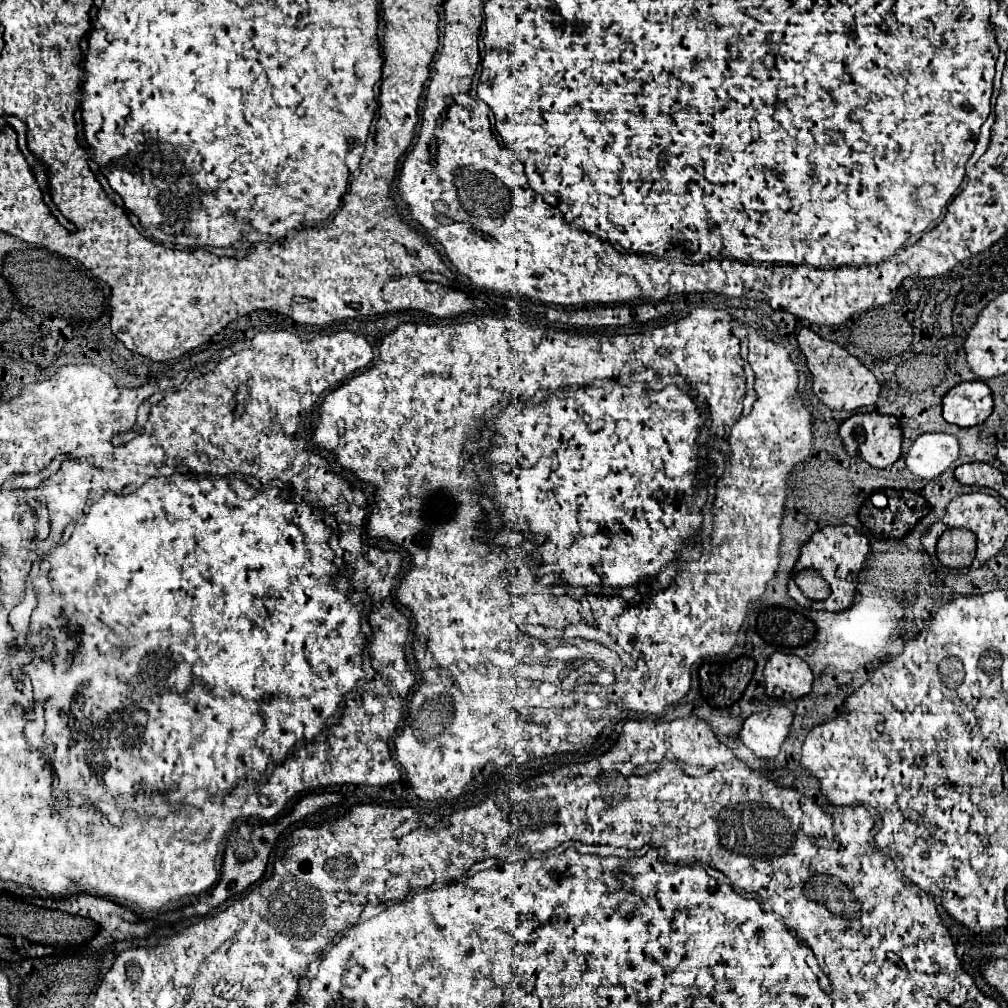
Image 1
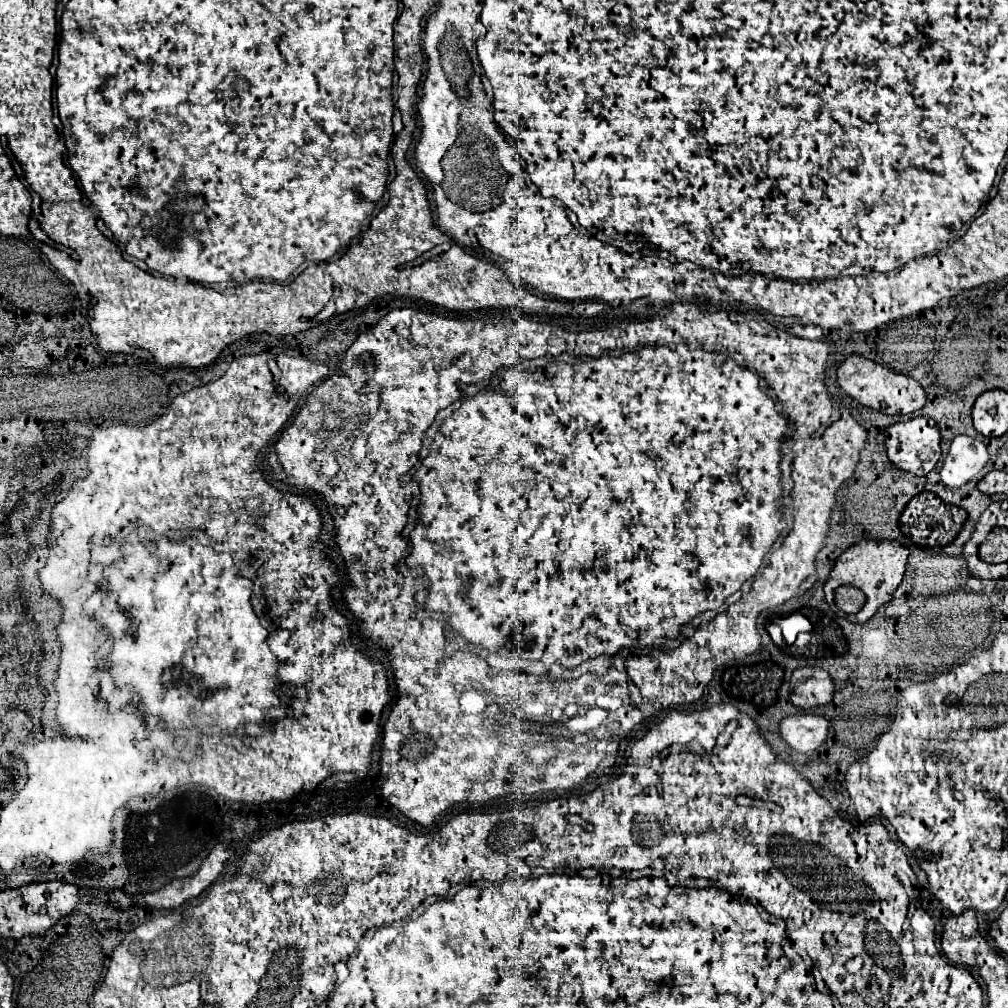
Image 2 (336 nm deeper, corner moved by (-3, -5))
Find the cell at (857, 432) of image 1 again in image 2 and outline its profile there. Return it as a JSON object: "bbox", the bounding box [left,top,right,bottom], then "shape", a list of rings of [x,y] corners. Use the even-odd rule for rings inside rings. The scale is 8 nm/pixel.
{"bbox":[883,418,941,476],"shape":[[[911,418],[883,430],[889,462],[909,474],[925,476],[941,458],[939,430],[933,420]]]}

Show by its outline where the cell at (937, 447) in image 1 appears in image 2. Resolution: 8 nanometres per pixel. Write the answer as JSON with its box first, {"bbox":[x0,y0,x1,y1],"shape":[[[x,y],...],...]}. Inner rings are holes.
{"bbox":[939,436,989,488],"shape":[[[955,436],[939,472],[941,480],[951,488],[959,488],[969,482],[987,464],[987,460],[989,454],[981,440],[971,436]]]}

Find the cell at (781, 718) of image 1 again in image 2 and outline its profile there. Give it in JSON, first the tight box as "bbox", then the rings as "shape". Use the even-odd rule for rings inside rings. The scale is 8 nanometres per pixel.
{"bbox":[779,712,827,752],"shape":[[[813,712],[791,714],[779,722],[779,736],[795,752],[811,752],[821,746],[827,738],[827,730],[827,718]]]}

